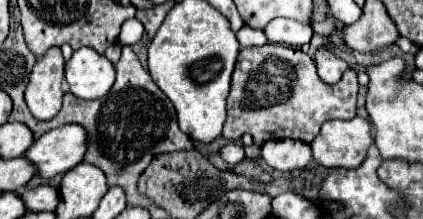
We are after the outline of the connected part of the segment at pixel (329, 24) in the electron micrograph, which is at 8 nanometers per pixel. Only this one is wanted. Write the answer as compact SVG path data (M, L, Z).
M327 17L327 19L321 23L316 23L313 19L310 21L310 25L315 33L327 36L333 32L337 32L338 28L335 24L333 17Z

